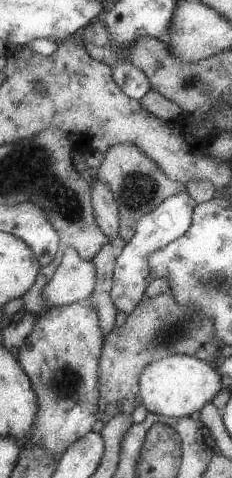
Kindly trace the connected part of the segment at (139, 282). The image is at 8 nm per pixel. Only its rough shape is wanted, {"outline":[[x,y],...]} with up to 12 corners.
{"outline":[[167,197],[117,253],[110,299],[124,315],[144,296],[147,257],[186,233],[197,203]]}

